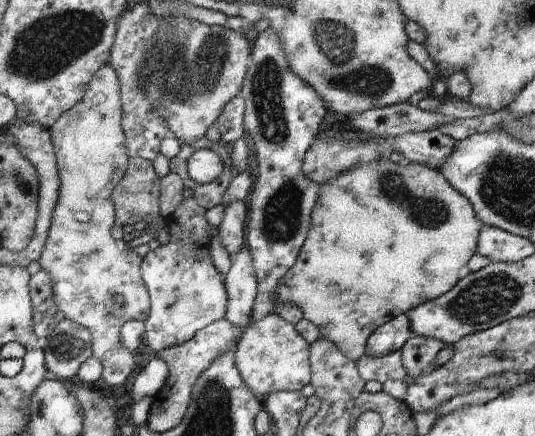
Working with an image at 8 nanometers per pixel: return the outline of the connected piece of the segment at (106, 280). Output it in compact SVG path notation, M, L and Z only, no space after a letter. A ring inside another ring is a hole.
M112 63L105 64L94 73L80 102L65 112L49 128L60 188L52 213L46 242L38 259L42 269L49 272L53 280L53 299L66 318L81 324L90 331L92 355L102 365L102 379L111 387L126 383L133 371L133 352L122 343L120 331L124 323L131 320L144 322L150 314L150 295L140 272L142 257L133 252L129 244L121 243L111 236L111 228L117 223L117 212L111 199L112 191L128 169L127 146L122 128L122 103L120 83Z

